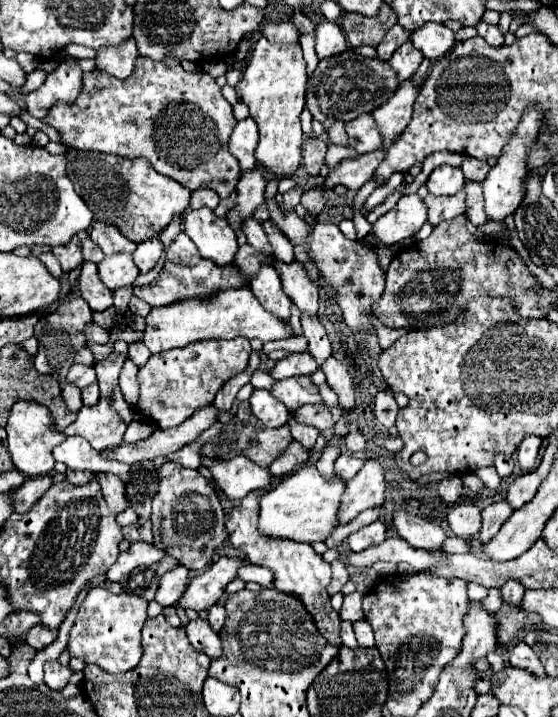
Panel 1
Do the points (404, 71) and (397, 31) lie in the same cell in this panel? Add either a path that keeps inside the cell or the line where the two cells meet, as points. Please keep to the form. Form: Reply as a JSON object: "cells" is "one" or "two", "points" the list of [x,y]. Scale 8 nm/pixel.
{"cells":"two","points":[[388,61],[404,42],[411,39]]}

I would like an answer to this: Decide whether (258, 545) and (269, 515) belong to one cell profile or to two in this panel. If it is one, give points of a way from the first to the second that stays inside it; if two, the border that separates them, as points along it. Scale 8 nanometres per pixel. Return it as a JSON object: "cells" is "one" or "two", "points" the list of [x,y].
{"cells":"two","points":[[266,490],[265,494],[262,494],[262,496],[260,496],[258,530],[264,536],[266,536],[266,538],[293,540],[301,543],[311,543]]}

